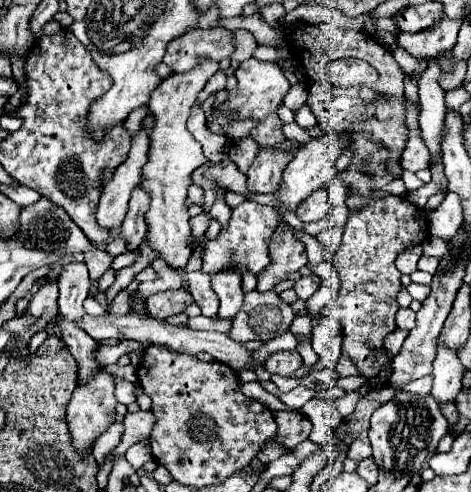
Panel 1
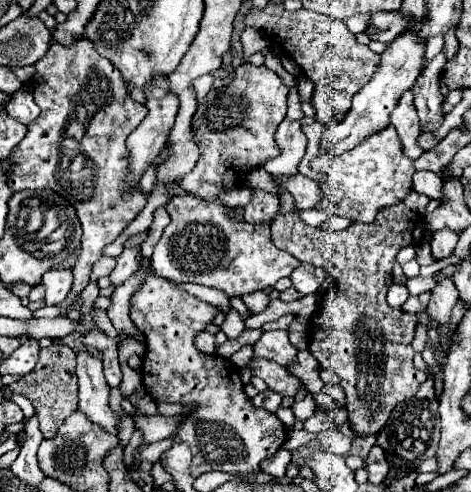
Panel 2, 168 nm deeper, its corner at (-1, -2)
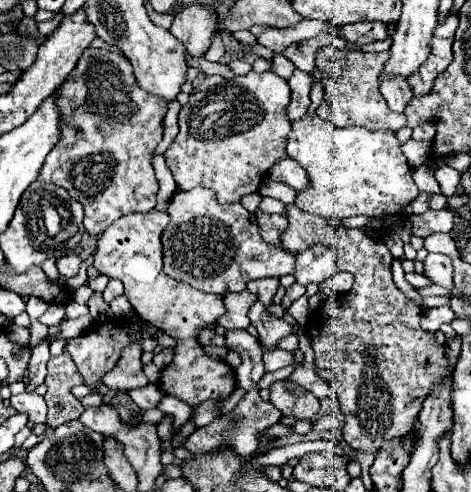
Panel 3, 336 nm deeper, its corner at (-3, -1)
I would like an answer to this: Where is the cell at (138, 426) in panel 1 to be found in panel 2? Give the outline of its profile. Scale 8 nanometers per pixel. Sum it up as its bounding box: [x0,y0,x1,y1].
[136,415,182,443]

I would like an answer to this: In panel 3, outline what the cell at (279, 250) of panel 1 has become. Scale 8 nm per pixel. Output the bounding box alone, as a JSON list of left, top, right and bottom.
[288,70,312,122]

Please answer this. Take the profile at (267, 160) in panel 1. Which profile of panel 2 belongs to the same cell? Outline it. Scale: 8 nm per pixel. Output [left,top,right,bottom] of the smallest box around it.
[244,189,278,223]

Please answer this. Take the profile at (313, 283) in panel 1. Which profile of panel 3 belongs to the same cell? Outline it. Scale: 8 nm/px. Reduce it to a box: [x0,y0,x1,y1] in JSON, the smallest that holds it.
[296,246,336,286]

